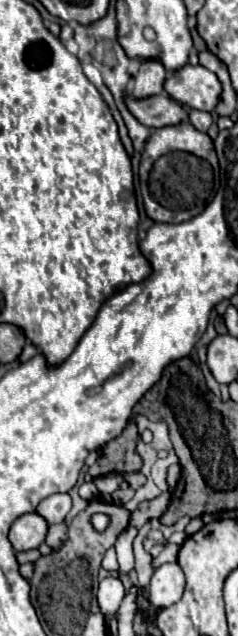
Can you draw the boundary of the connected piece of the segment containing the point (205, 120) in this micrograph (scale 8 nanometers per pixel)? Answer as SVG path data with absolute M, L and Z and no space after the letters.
M189 108L189 122L191 122L197 130L207 132L209 126L211 126L211 122L213 122L213 118L211 118L209 112L201 112L201 110L193 110L193 108Z

